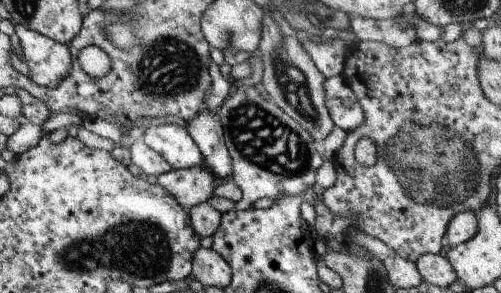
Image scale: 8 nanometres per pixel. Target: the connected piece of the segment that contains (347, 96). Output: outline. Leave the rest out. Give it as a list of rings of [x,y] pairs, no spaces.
[[[342,74],[326,78],[323,89],[326,97],[325,105],[335,126],[347,133],[362,124],[364,113],[359,100]]]

